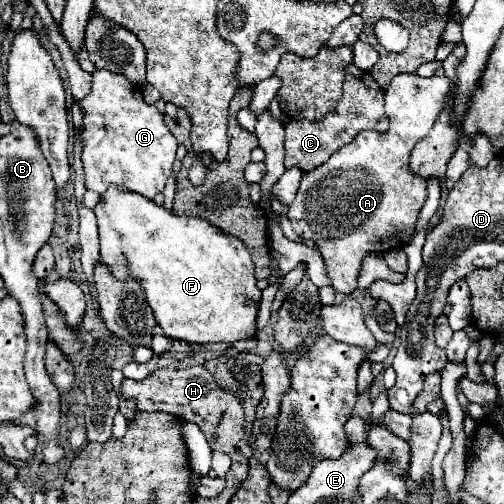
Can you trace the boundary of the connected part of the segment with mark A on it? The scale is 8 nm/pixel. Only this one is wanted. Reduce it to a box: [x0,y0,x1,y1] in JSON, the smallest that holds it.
[287,74,451,290]

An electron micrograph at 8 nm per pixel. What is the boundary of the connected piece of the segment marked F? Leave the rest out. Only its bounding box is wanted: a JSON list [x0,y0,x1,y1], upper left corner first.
[95,188,261,344]

